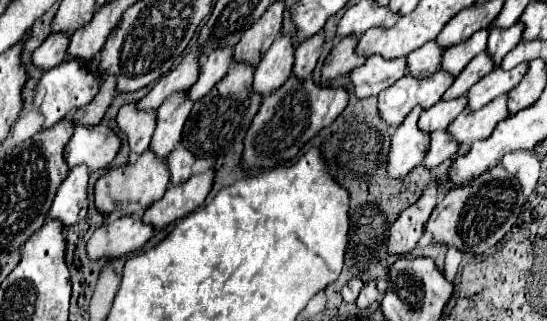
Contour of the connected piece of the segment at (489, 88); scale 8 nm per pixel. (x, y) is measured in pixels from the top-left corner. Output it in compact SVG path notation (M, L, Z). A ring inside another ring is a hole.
M528 63L516 65L510 71L504 71L502 67L496 67L488 75L484 75L474 87L470 87L470 91L466 93L468 107L472 111L476 111L476 109L484 107L486 103L490 103L492 99L496 99L498 95L508 93L510 89L514 89L522 81L526 71L528 71Z

